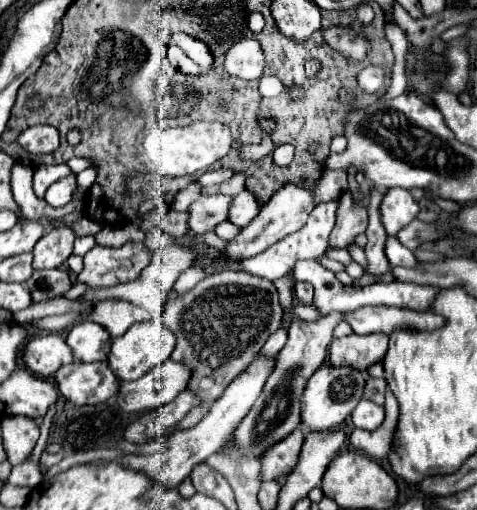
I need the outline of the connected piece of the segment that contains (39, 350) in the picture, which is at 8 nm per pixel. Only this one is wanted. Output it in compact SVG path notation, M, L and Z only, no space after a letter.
M43 334L27 342L23 360L31 372L41 378L49 378L61 366L73 362L73 352L63 334Z

